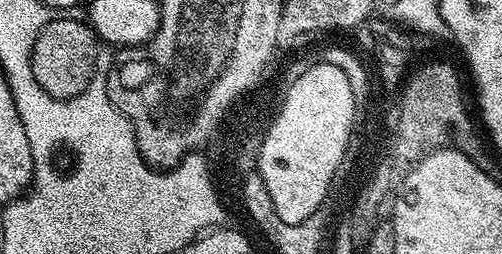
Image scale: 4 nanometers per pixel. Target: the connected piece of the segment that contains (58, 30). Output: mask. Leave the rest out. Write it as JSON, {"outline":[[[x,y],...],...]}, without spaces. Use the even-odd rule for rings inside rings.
{"outline":[[[71,16],[52,17],[50,22],[38,32],[30,58],[30,68],[33,70],[34,81],[50,97],[57,98],[58,100],[71,100],[77,94],[81,94],[87,89],[88,83],[94,74],[95,57],[99,53],[98,47],[95,47],[97,36],[91,26],[83,20],[82,23],[79,20],[67,17]]]}

